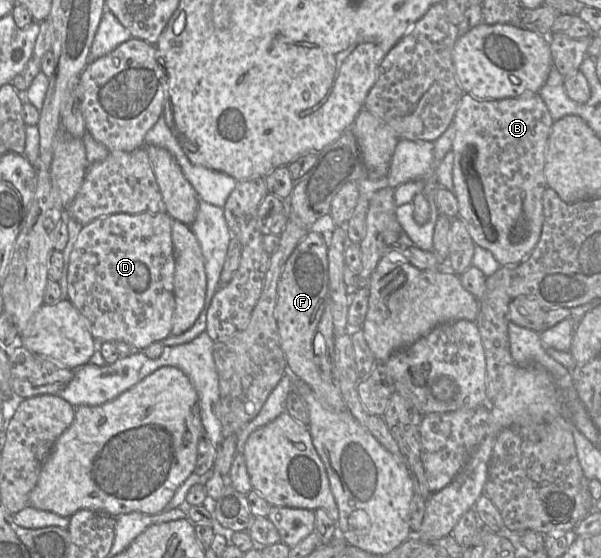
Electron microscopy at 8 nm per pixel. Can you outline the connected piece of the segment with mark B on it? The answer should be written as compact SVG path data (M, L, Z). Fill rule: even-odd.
M525 91L518 97L479 100L464 93L452 124L456 132L452 180L458 202L458 216L465 222L476 245L490 251L500 266L522 262L535 248L543 223L542 197L547 188L545 153L553 120L538 92Z

